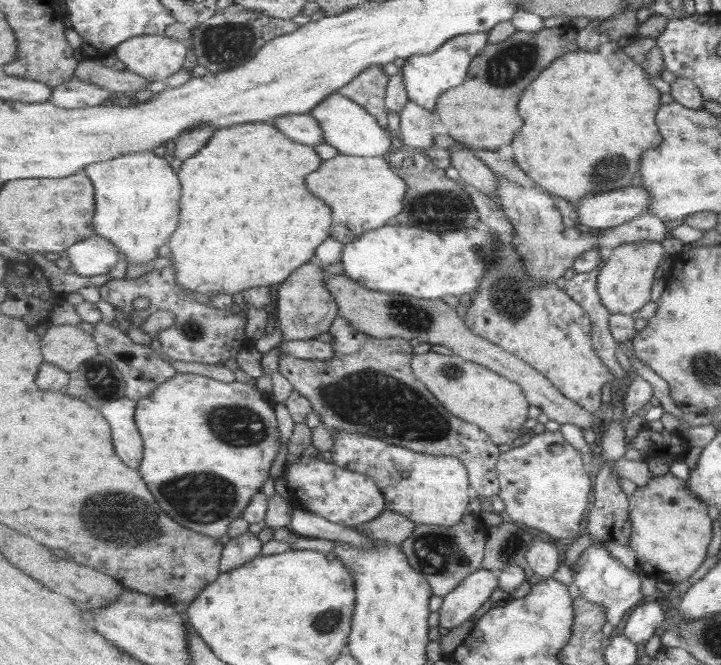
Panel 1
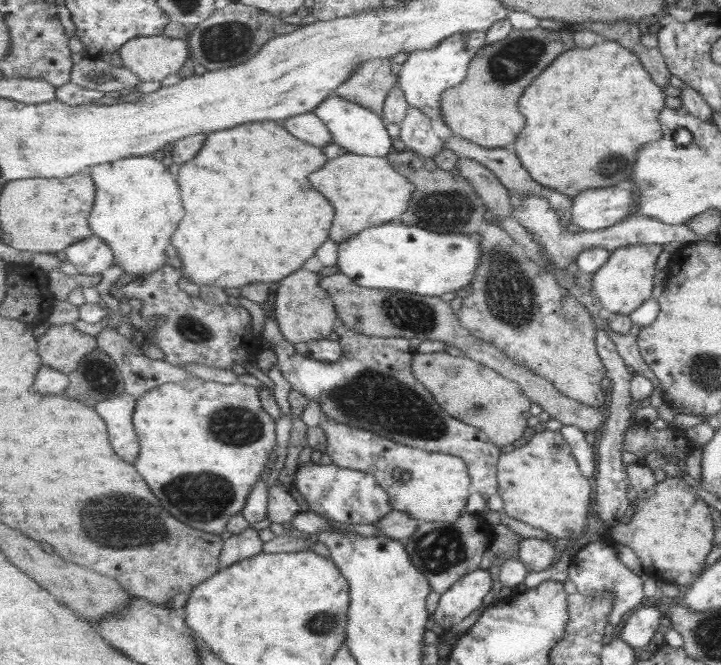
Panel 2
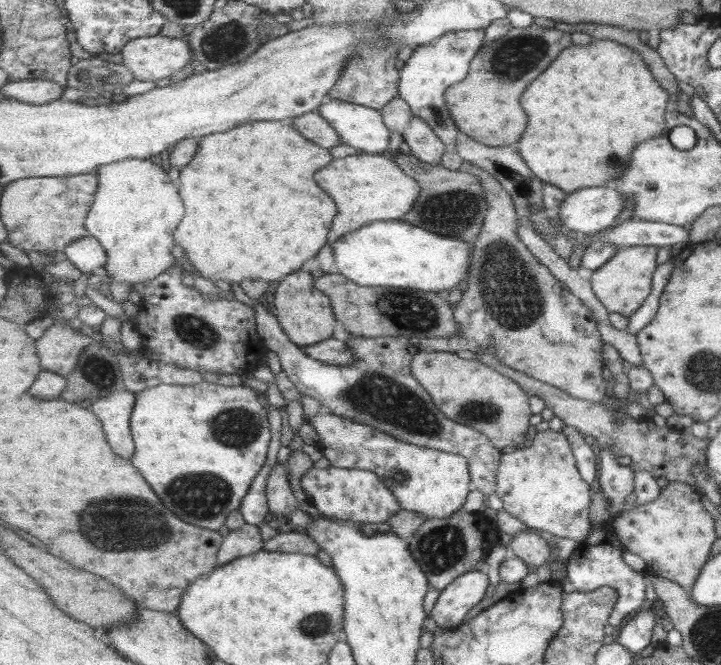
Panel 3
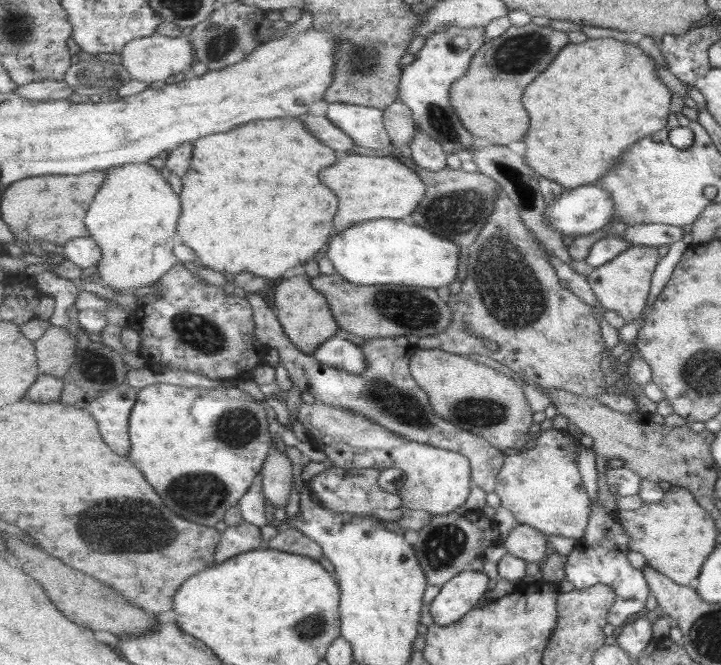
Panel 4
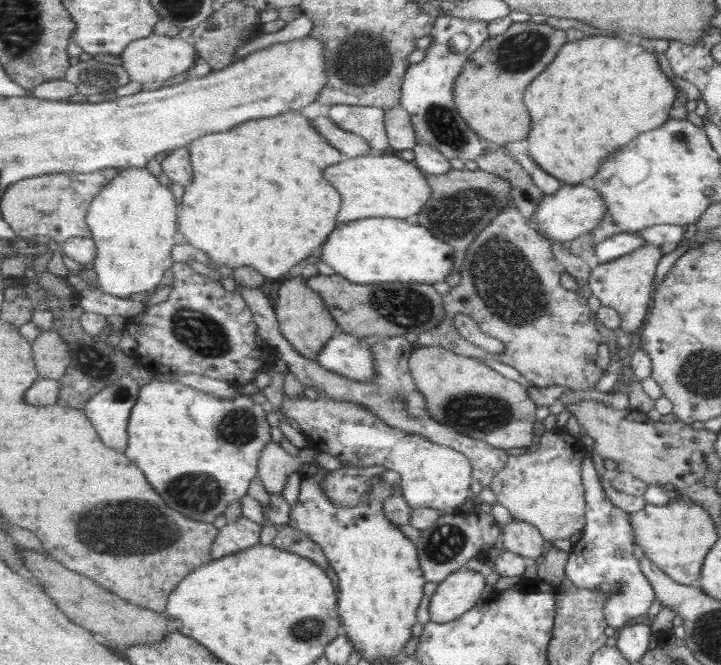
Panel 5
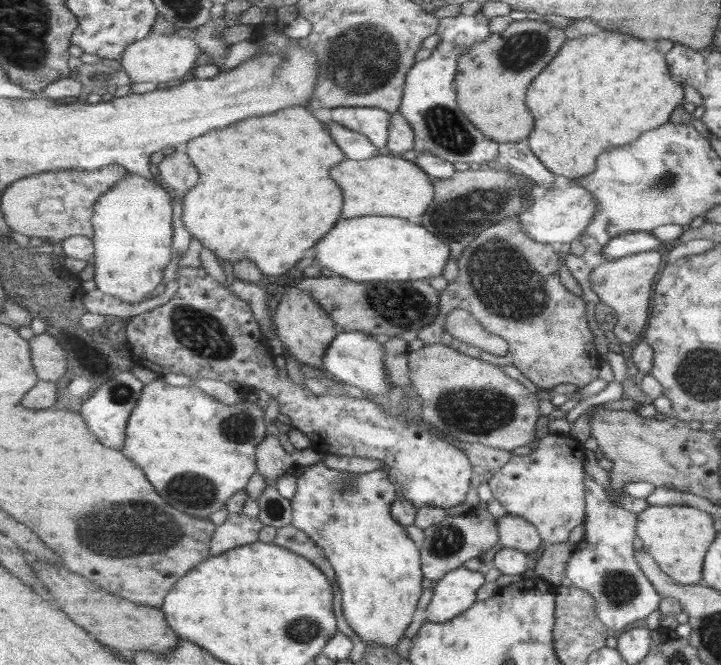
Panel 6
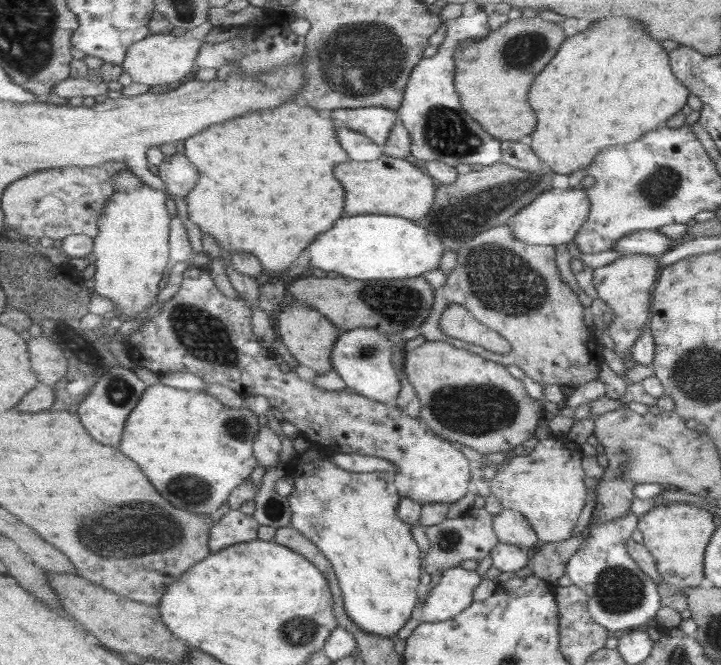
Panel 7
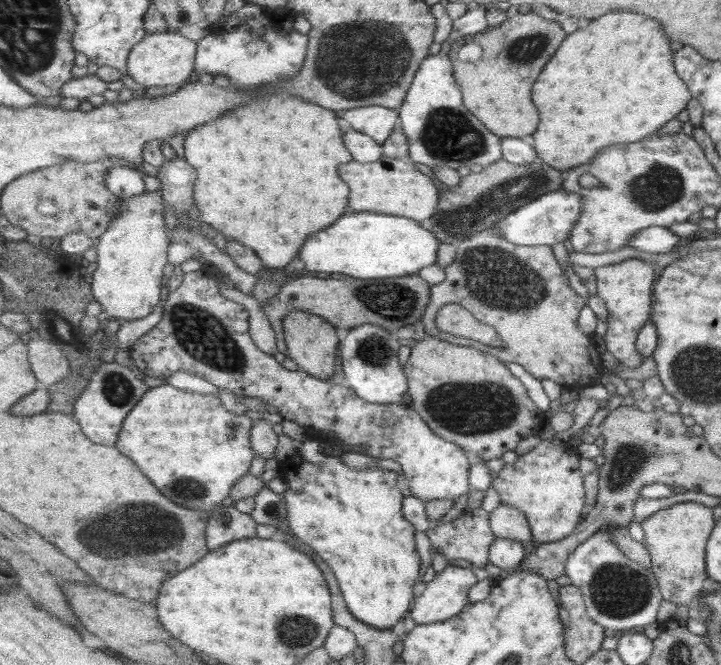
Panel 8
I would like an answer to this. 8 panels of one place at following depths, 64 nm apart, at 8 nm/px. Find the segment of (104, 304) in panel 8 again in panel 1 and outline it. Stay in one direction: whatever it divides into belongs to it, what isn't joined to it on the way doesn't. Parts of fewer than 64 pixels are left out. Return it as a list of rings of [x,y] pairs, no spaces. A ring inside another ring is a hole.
[[[152,151],[126,153],[124,156],[91,164],[87,174],[96,188],[96,232],[109,238],[126,264],[151,264],[159,250],[172,239],[181,220],[181,185],[178,174],[167,160]]]

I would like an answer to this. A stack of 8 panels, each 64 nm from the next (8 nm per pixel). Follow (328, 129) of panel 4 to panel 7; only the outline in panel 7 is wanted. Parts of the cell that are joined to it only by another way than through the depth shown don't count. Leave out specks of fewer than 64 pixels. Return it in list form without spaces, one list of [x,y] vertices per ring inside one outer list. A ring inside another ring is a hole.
[[[337,127],[340,144],[352,160],[358,162],[372,162],[378,160],[384,153],[371,137],[354,131],[349,127]]]

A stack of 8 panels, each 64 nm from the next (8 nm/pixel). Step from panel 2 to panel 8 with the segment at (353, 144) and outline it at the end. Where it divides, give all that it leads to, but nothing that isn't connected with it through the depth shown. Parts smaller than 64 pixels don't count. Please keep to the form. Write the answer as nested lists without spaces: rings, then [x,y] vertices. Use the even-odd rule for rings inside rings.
[[[364,106],[351,110],[337,111],[357,132],[372,136],[379,145],[385,145],[389,136],[401,126],[400,111],[384,106]]]

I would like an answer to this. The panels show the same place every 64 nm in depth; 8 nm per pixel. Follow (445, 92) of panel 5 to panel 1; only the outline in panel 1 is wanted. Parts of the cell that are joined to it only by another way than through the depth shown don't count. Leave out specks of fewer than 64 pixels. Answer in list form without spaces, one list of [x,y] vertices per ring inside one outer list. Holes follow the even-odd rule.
[[[484,32],[459,35],[448,40],[443,47],[431,54],[413,55],[406,59],[401,67],[401,73],[405,78],[405,88],[410,100],[435,112],[440,95],[449,89],[461,86],[468,78],[473,59],[489,44],[488,36],[489,33]]]

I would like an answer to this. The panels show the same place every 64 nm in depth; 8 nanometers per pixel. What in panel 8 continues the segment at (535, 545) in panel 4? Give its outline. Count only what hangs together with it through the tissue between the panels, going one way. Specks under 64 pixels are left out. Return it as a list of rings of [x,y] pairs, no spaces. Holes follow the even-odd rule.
[[[501,502],[490,512],[489,522],[497,537],[515,539],[522,543],[532,540],[531,526],[526,514],[509,503]]]

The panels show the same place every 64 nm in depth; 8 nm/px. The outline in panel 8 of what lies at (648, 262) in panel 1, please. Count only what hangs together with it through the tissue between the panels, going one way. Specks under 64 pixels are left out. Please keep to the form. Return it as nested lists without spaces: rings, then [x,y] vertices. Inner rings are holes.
[[[628,258],[620,263],[596,268],[598,295],[605,300],[609,310],[607,331],[604,337],[607,350],[627,368],[637,368],[641,364],[641,354],[636,351],[636,336],[649,320],[649,306],[652,306],[651,286],[653,286],[653,266],[648,262]]]

